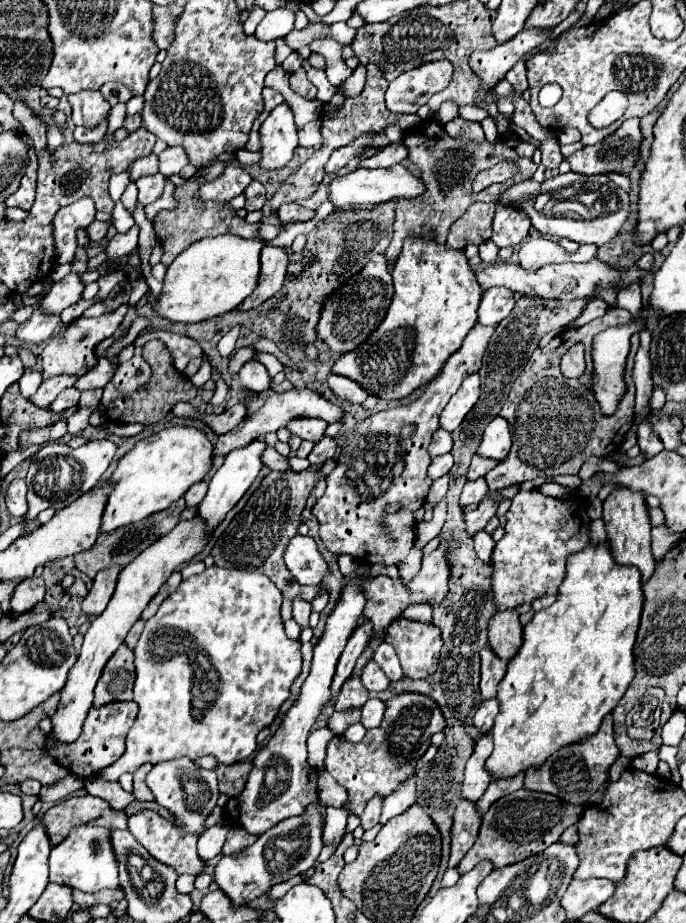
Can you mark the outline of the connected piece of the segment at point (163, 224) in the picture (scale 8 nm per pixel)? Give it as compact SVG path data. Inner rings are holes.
M193 177L187 180L185 185L176 188L175 196L178 198L178 206L176 210L164 210L160 214L156 214L154 218L154 230L158 234L158 240L164 248L164 256L162 256L162 264L170 266L172 260L184 250L188 248L194 240L200 240L204 236L216 236L216 234L238 234L238 236L246 236L246 238L258 238L258 224L248 224L246 220L236 216L236 210L230 204L218 204L218 202L200 202L196 200L196 210L194 210L194 202L192 196L196 196L200 188L200 184Z

